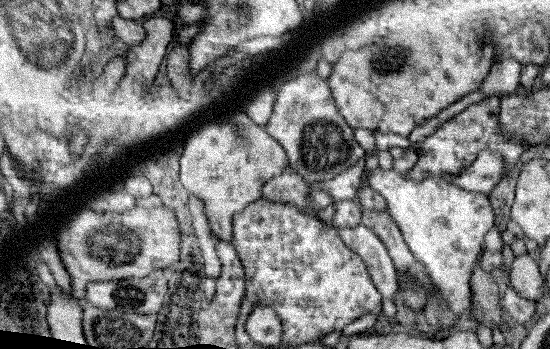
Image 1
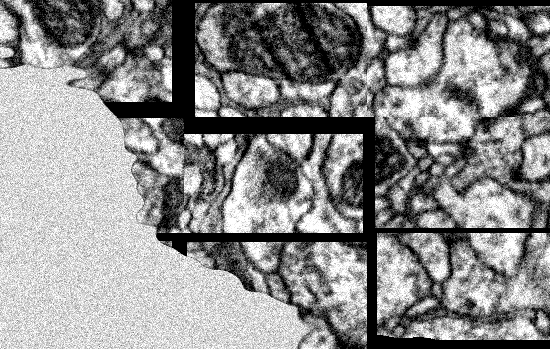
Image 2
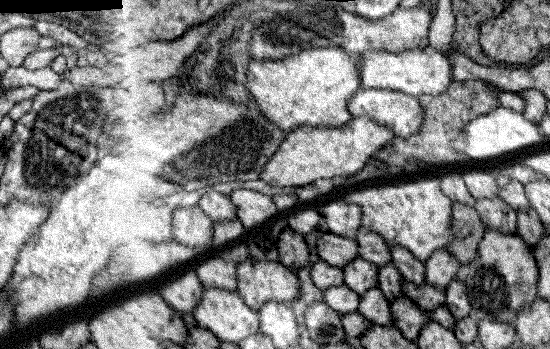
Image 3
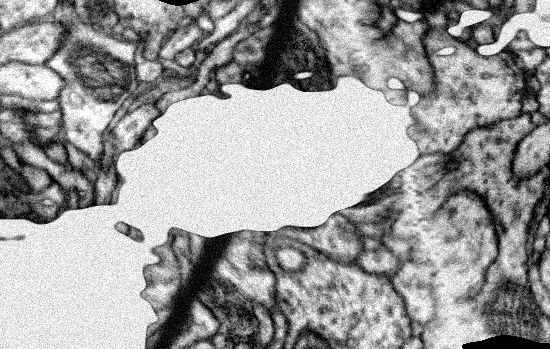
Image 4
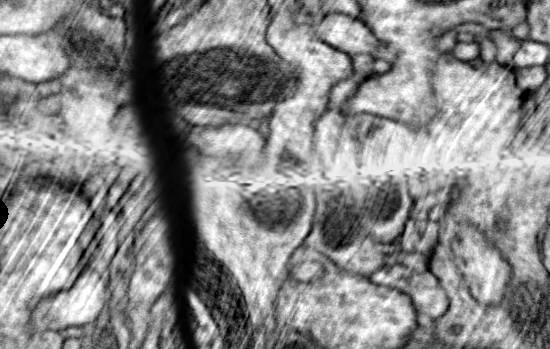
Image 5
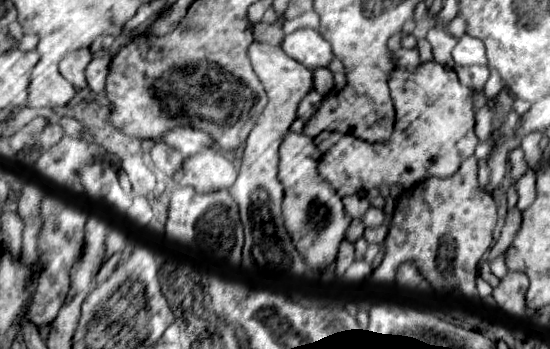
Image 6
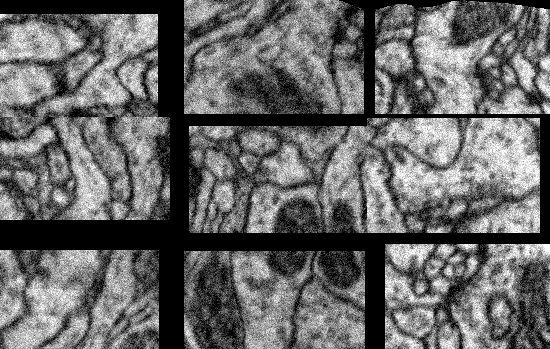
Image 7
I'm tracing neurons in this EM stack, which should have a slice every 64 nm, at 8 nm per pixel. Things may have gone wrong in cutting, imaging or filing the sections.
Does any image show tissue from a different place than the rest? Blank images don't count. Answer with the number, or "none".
3

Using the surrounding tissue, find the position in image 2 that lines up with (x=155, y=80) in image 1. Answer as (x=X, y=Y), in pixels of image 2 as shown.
(x=164, y=40)

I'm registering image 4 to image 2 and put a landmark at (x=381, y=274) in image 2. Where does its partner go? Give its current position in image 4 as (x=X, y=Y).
(x=367, y=316)

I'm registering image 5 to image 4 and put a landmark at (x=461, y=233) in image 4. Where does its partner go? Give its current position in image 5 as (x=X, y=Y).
(x=473, y=256)

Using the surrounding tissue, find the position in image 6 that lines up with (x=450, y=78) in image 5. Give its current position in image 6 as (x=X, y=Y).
(x=399, y=86)

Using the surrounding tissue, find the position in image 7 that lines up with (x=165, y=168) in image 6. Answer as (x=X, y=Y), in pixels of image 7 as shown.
(x=247, y=166)

